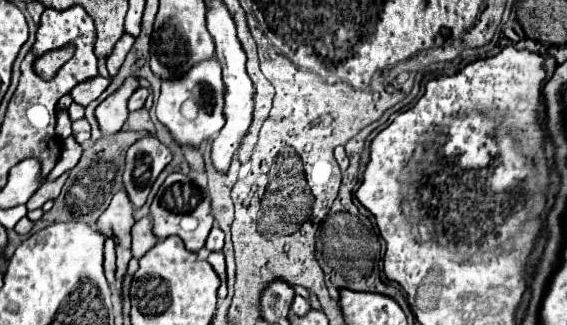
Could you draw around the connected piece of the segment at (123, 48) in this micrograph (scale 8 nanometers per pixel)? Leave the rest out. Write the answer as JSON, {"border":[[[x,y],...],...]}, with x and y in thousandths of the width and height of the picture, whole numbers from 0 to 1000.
{"border":[[[220,102],[220,108],[206,126],[199,163],[189,175],[189,212],[192,212],[192,231],[196,231],[196,237],[206,231],[210,206],[217,200],[220,175],[224,175],[224,163],[228,163],[228,151],[235,145],[235,126],[238,126],[238,114],[231,114],[228,102]]]}

